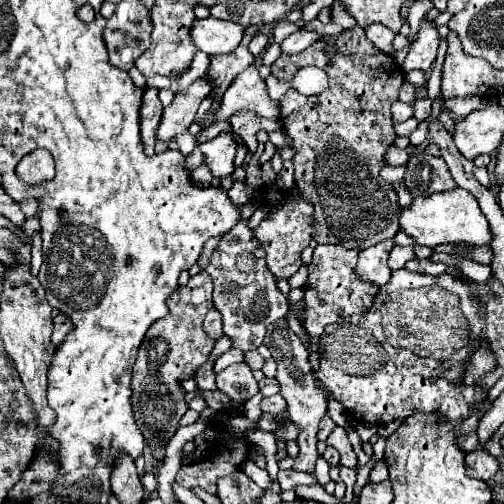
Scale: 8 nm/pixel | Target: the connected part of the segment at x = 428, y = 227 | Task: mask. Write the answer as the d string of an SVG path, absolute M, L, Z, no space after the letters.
M454 188L450 192L442 192L438 196L428 198L414 198L408 210L400 212L400 228L416 238L420 246L438 246L438 244L470 244L470 246L484 246L490 244L494 234L488 226L486 216L482 214L478 200L462 188Z

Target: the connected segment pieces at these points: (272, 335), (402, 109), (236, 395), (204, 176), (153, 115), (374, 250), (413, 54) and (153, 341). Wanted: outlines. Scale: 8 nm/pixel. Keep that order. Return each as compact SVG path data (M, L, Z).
M278 320L268 332L266 332L266 340L264 344L268 346L272 358L278 364L278 372L276 372L276 380L280 382L280 394L284 396L284 400L288 402L288 414L290 420L300 428L300 434L296 438L300 454L294 460L294 470L298 472L306 472L306 474L314 474L314 464L318 460L318 452L316 452L316 432L318 432L318 422L326 416L326 396L322 390L316 388L314 378L312 378L312 366L308 362L308 350L304 348L302 340L288 328L286 320Z
M394 102L392 104L392 120L394 122L404 122L408 118L412 118L412 108L404 102Z
M232 364L220 370L216 374L216 384L238 404L244 404L248 398L258 394L258 382L248 364Z
M202 164L191 172L191 179L198 187L209 187L213 179L212 173L206 164Z
M146 88L142 94L142 106L140 106L140 138L144 144L144 154L152 156L154 154L154 144L156 144L156 130L160 124L162 116L162 102L158 98L156 88Z
M382 242L362 250L358 254L358 264L354 268L354 274L364 282L384 286L392 274L392 270L388 268L388 254L392 246L394 242Z
M422 20L422 26L420 26L420 32L418 32L418 38L416 42L412 44L406 60L404 60L404 68L410 72L410 70L430 70L434 60L436 60L436 52L438 52L438 44L440 44L440 38L438 38L438 30L434 28L432 22L428 20Z
M202 270L200 274L192 276L186 286L178 286L176 292L170 294L166 300L170 312L156 320L148 330L138 348L138 358L132 366L132 408L134 418L144 434L146 444L154 448L164 448L178 430L178 422L188 410L184 400L186 390L182 382L192 378L192 374L208 360L214 340L202 332L202 320L206 312L212 308L212 282L210 276Z

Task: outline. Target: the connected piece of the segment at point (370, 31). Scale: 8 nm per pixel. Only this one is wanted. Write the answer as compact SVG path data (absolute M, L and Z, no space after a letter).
M371 24L365 29L366 36L372 44L386 54L392 54L392 40L394 40L394 32L390 28L384 28L382 24Z

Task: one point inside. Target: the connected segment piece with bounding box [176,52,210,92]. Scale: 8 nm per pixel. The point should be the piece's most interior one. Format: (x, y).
(197, 69)

